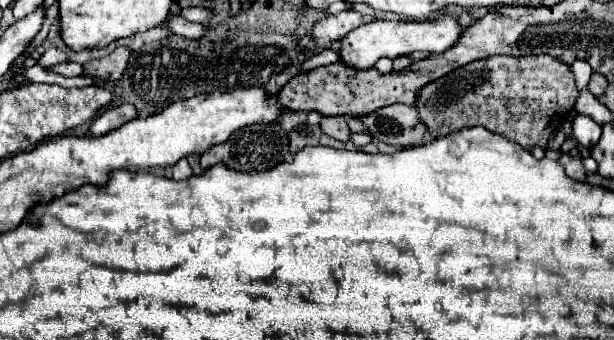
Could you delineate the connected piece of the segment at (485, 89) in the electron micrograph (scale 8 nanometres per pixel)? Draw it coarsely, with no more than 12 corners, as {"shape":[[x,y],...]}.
{"shape":[[493,55],[423,87],[429,139],[483,125],[547,147],[577,87]]}

